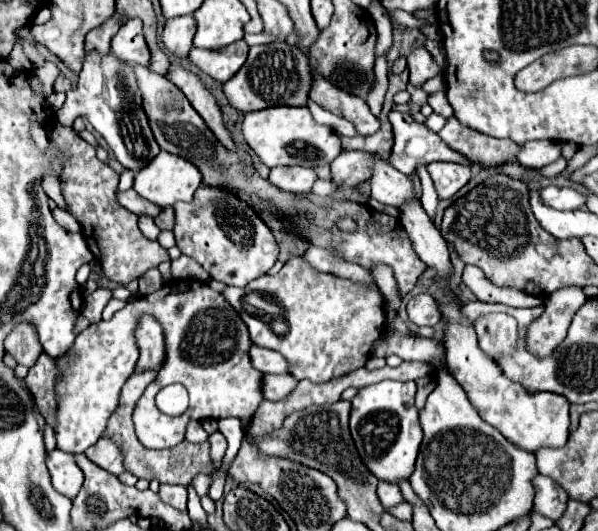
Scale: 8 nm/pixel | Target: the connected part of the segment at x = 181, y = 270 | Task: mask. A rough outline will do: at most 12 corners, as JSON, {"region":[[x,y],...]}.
{"region":[[185,255],[171,263],[173,279],[213,279]]}

